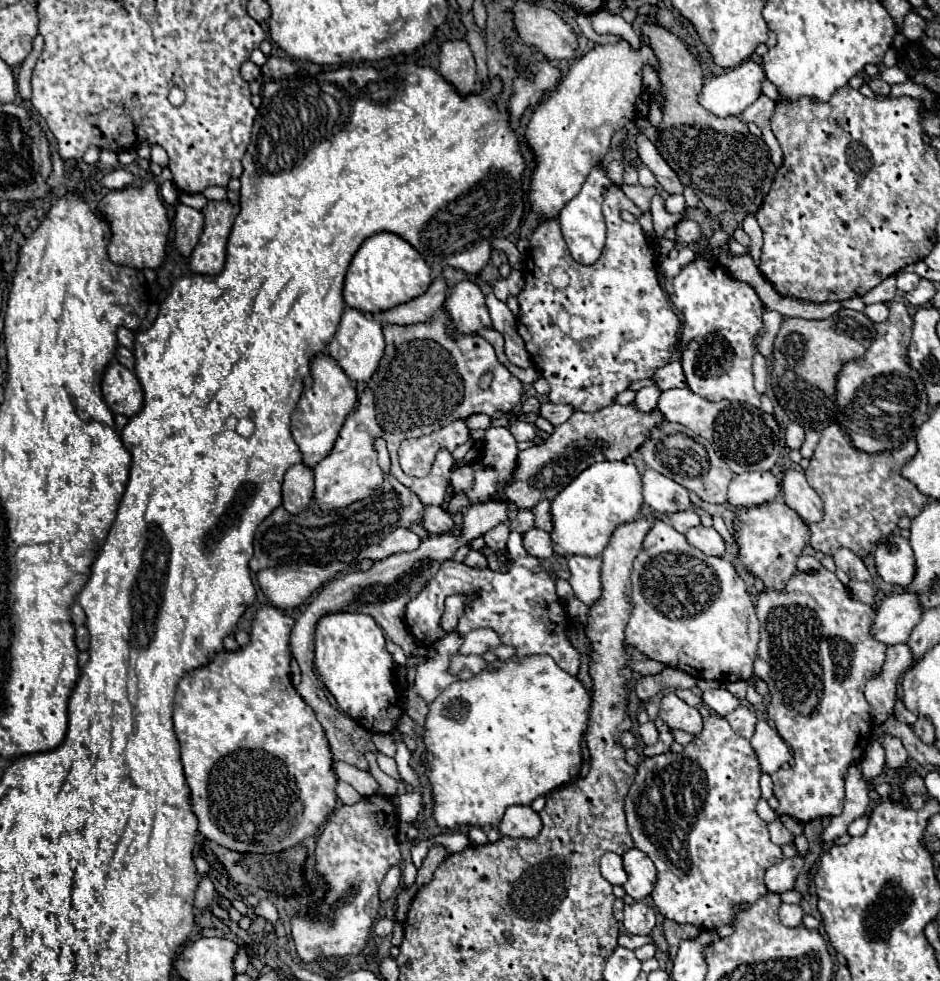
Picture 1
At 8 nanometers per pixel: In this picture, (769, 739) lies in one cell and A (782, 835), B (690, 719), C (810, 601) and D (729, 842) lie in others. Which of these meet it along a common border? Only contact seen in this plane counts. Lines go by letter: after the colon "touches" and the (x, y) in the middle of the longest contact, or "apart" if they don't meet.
A: apart
B: apart
C: touches (785, 743)
D: touches (757, 755)

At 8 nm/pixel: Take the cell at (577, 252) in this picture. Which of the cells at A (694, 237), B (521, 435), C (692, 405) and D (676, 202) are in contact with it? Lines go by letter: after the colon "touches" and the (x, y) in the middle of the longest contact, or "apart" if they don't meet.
A: apart
B: apart
C: apart
D: apart

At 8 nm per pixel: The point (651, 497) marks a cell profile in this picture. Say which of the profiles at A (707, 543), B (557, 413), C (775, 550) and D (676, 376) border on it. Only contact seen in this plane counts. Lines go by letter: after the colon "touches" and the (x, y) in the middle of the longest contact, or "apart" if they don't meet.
A: apart
B: apart
C: apart
D: apart

